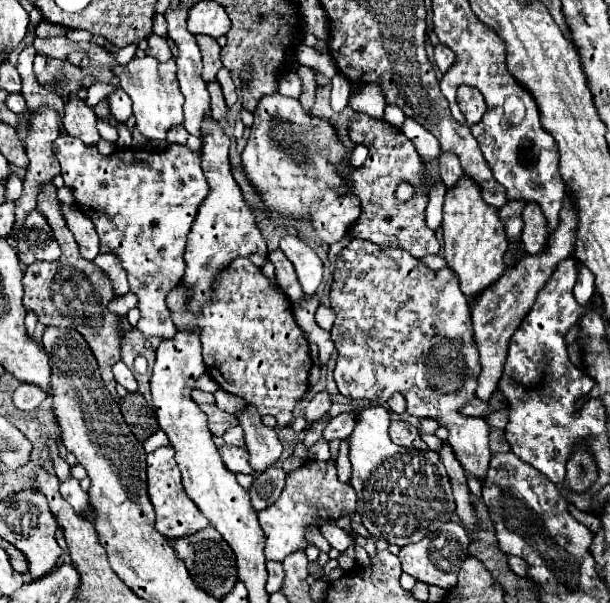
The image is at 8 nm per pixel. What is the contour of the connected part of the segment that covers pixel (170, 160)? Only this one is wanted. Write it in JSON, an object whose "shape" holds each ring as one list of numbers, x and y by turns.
{"shape":[[60,134,52,150,60,162,64,186,74,192,76,208,94,222,100,236,100,254,116,254,126,270,130,292,138,296,138,330,146,338,174,338,178,330,166,308,166,294,184,276,186,236,198,206,208,194,200,154,186,146,172,144,162,152,128,148,102,156,96,146,86,146,68,134]]}

